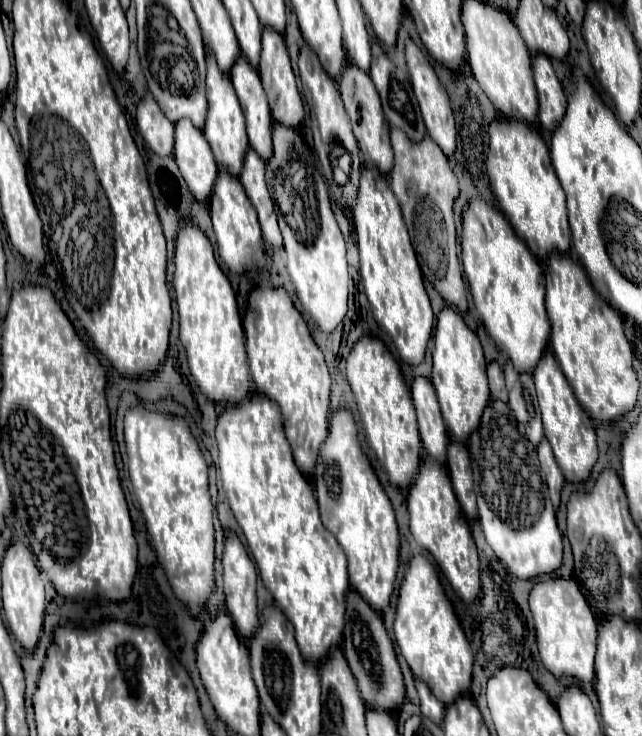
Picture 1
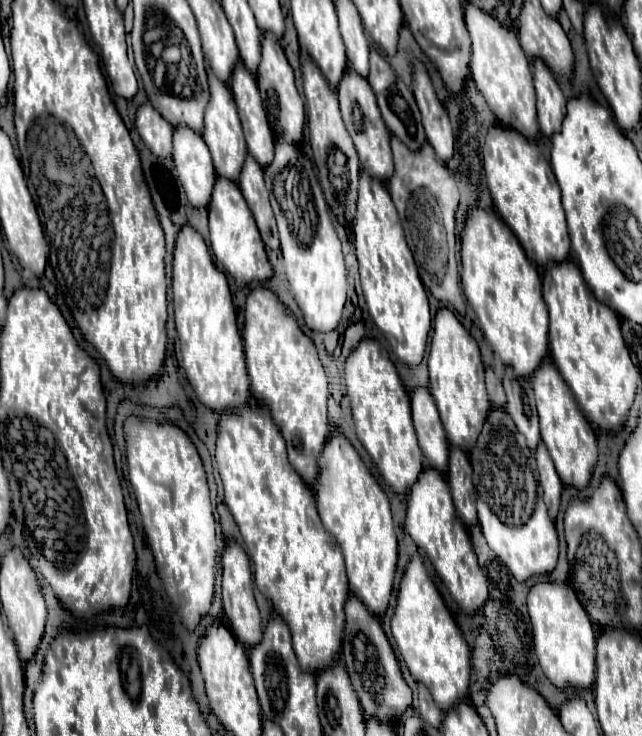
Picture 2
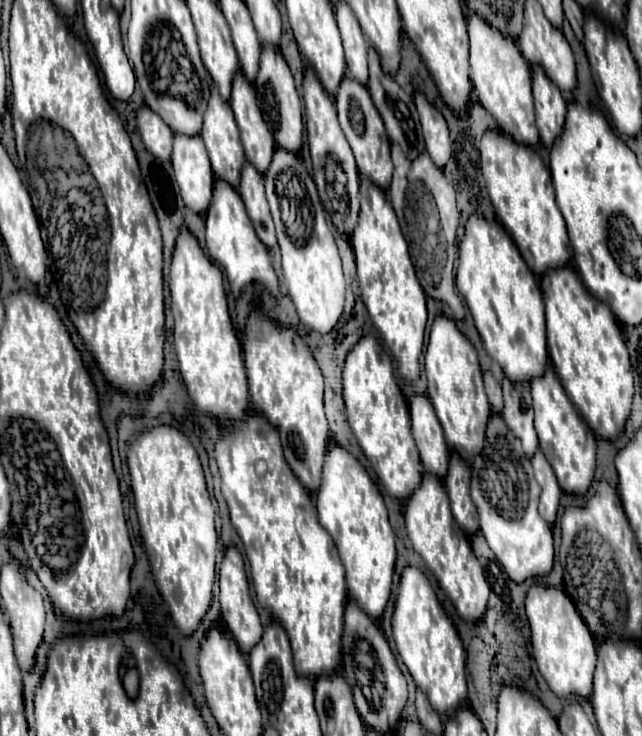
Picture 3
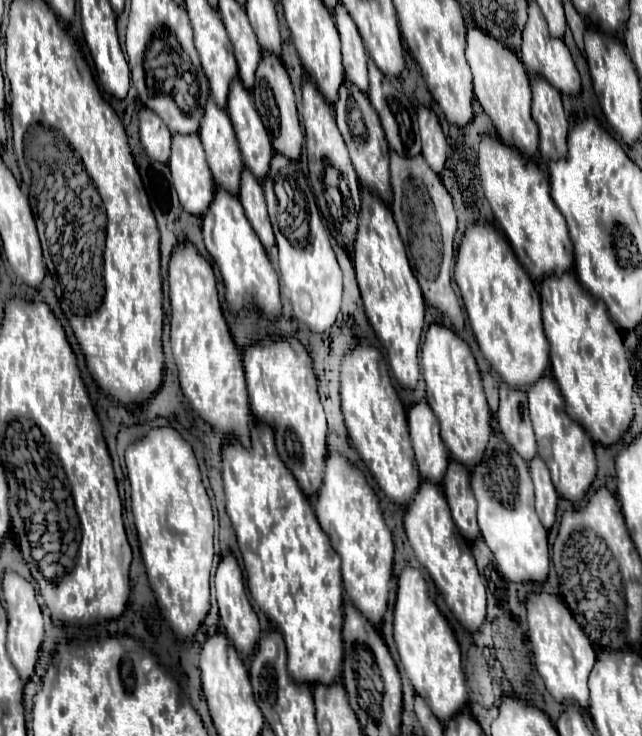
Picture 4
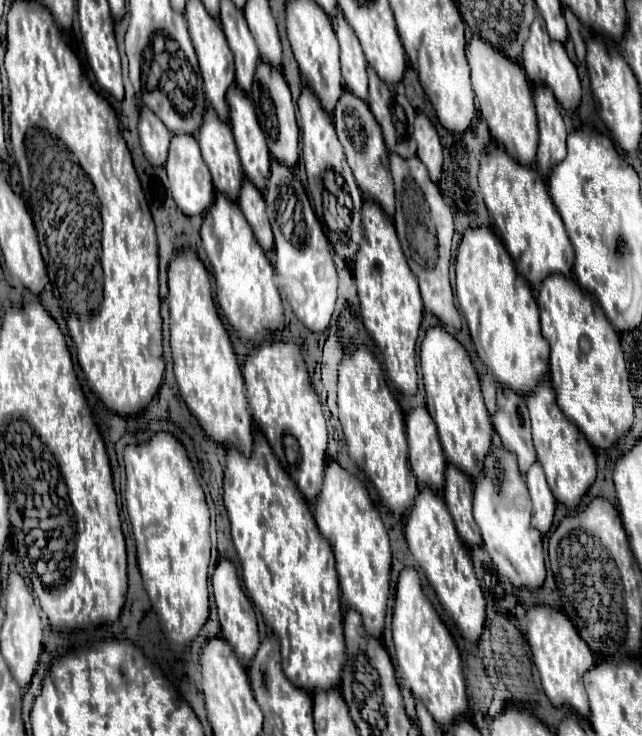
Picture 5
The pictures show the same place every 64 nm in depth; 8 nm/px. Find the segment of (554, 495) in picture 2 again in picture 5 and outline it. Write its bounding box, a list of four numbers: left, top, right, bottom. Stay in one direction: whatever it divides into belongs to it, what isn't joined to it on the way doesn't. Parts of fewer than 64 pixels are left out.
[526,462,556,534]

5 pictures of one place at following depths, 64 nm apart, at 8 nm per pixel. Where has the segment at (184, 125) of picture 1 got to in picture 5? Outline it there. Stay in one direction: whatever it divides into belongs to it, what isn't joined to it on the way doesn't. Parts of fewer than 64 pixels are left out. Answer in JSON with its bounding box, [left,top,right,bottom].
[166,134,214,216]

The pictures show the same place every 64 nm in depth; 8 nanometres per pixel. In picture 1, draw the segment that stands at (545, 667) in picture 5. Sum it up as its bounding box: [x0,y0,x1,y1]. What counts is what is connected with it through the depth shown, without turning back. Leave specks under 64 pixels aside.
[530,578,596,682]

